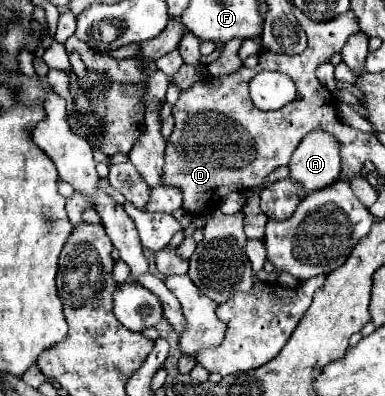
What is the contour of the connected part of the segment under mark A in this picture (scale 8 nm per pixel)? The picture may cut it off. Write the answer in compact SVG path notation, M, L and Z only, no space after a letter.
M313 129L303 137L289 161L291 179L303 185L303 195L323 189L339 179L339 147L341 143L323 129Z

